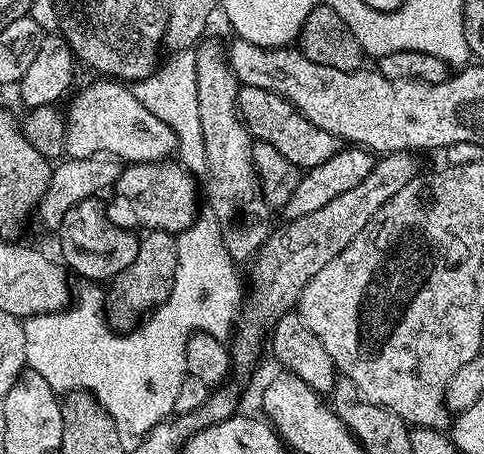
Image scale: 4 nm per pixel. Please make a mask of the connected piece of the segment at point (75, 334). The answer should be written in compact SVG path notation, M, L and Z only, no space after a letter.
M203 209L200 210L199 214L195 216L195 220L193 221L193 225L189 225L189 229L185 229L184 231L178 232L177 235L177 242L179 245L179 256L177 257L177 273L175 274L175 284L173 285L173 289L169 293L169 297L164 301L163 303L159 304L158 307L155 308L154 311L150 312L138 324L137 329L132 329L126 333L120 333L116 330L114 330L109 322L109 315L108 312L105 310L105 291L103 288L103 291L101 288L102 286L96 285L94 282L87 281L84 282L82 285L84 286L83 288L80 289L78 288L77 291L77 298L68 306L66 309L62 311L54 311L53 313L45 313L44 315L28 315L26 318L22 320L23 324L23 332L25 333L25 351L27 353L27 367L30 368L30 370L37 372L38 374L41 375L49 383L49 385L52 386L53 390L56 393L70 393L73 391L85 391L87 392L88 395L94 395L96 401L99 402L110 414L111 414L111 420L115 422L117 425L117 429L119 432L121 432L124 436L130 437L130 435L135 435L134 437L142 437L147 434L147 432L151 431L154 429L154 427L163 422L164 419L168 418L172 414L172 412L175 411L175 402L177 401L177 393L180 392L181 390L181 385L183 384L184 379L188 378L187 374L187 342L190 341L192 335L196 333L201 333L204 327L207 327L207 323L215 323L215 315L207 315L207 311L223 311L223 323L229 323L233 327L236 326L237 320L240 318L239 315L239 298L242 297L243 293L245 295L245 291L242 291L241 288L239 288L239 275L237 272L235 272L235 267L237 267L236 260L232 259L230 253L225 249L225 241L221 237L221 225L217 221L217 217L212 213L209 209Z

